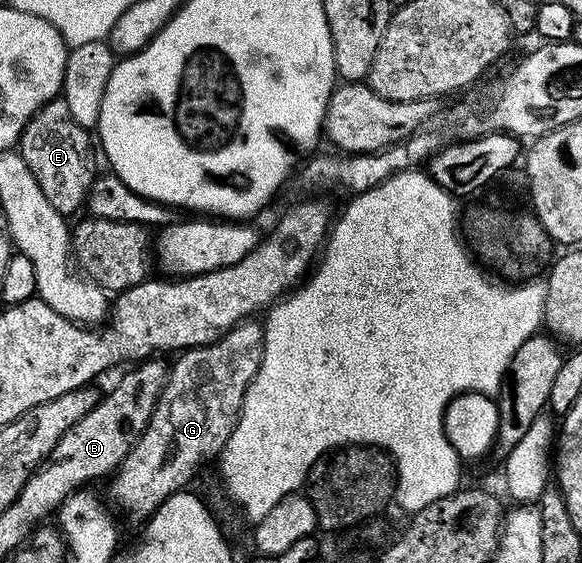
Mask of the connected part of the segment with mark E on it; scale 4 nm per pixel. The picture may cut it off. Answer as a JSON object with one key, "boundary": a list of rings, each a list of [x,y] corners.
{"boundary":[[[62,97],[49,100],[32,119],[23,124],[23,134],[19,136],[17,154],[29,165],[29,173],[37,177],[41,193],[65,217],[71,217],[78,207],[82,208],[97,178],[95,159],[91,156],[91,139],[88,128],[77,125],[69,114],[69,105]]]}

